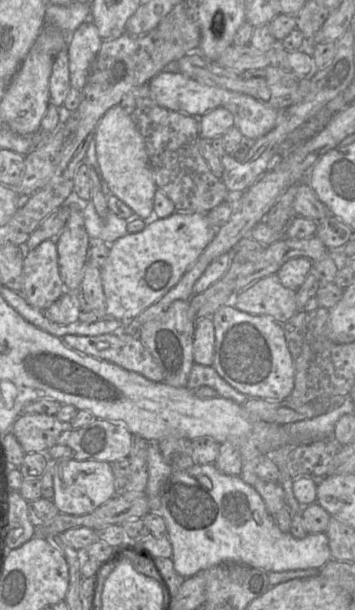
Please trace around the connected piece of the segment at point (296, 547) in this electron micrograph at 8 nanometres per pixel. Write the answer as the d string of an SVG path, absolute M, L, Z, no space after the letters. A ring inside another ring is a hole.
M214 464L197 465L183 471L173 471L160 489L160 508L158 513L164 518L167 528L167 537L172 545L172 561L175 571L184 578L192 577L207 568L220 563L237 563L268 572L283 572L291 570L302 570L309 568L322 568L331 558L329 541L326 533L307 534L303 539L294 538L290 532L282 532L276 525L274 516L270 515L265 507L264 501L253 486L243 482L239 476L221 473ZM201 476L206 476L212 483L212 488L207 489L201 483Z

